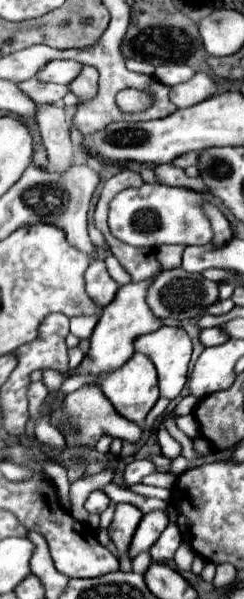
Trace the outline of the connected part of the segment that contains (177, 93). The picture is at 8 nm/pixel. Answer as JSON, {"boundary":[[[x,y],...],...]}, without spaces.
{"boundary":[[[197,72],[185,84],[173,86],[169,98],[177,108],[189,108],[189,106],[195,106],[195,104],[199,104],[203,100],[209,100],[215,94],[217,94],[215,80],[205,72]]]}

